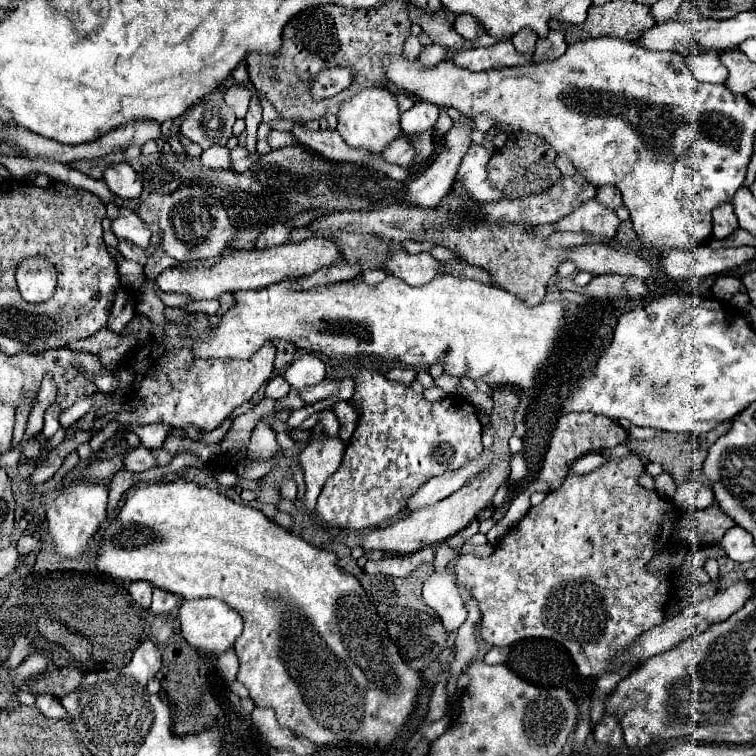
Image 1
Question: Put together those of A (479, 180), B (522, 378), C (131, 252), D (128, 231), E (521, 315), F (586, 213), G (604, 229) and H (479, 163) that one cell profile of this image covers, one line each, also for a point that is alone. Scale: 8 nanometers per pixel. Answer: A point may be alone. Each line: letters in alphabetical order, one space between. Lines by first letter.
A H
B E
C
D
F G

